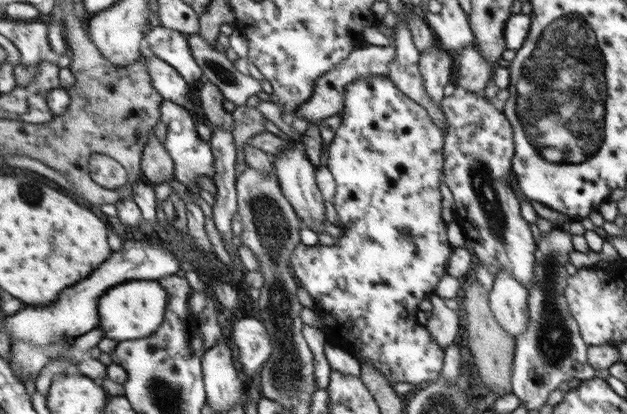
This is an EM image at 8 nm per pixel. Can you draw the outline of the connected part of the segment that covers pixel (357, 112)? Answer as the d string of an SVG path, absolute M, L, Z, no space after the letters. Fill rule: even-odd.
M369 76L369 78L357 78L355 82L347 84L344 89L343 106L339 112L341 124L335 129L335 134L327 144L327 165L326 168L333 177L336 189L330 202L335 208L340 230L340 237L336 240L336 245L326 246L319 243L308 247L298 242L293 247L290 254L291 273L300 286L307 290L313 299L315 313L319 317L319 322L324 326L322 333L325 344L342 346L354 356L360 356L369 364L376 368L388 384L397 382L407 382L414 387L422 386L425 382L436 380L440 376L439 371L443 364L443 347L440 347L428 333L426 328L421 328L415 320L417 304L427 298L427 294L433 292L433 288L439 279L446 274L446 264L451 254L451 248L445 238L445 224L441 220L441 194L439 194L439 174L441 174L441 146L444 145L444 138L441 138L441 131L436 124L428 117L424 108L413 100L404 96L393 84L383 76ZM408 228L411 237L405 237L403 229Z

